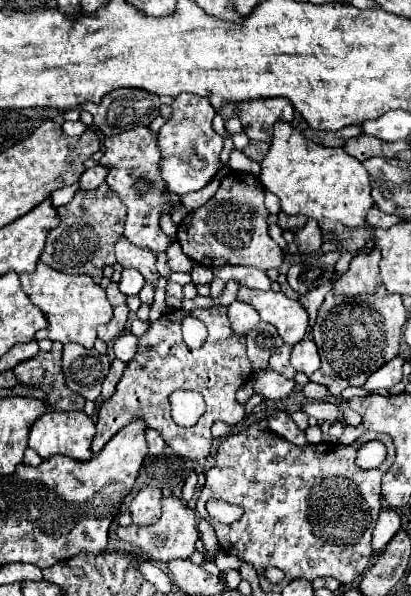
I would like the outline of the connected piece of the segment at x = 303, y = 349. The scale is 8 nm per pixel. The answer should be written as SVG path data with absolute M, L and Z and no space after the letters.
M313 340L297 342L291 354L291 364L297 372L303 372L307 376L319 370L319 352L317 352L315 342Z

